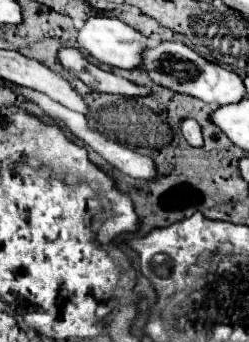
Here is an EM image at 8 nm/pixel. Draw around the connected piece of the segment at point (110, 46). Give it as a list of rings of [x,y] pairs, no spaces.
[[[91,16],[83,28],[77,30],[77,44],[97,62],[117,68],[139,68],[143,36],[117,18]]]

